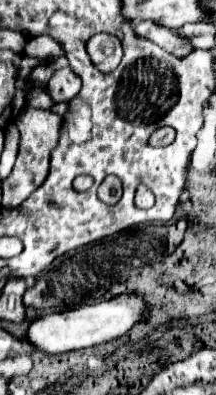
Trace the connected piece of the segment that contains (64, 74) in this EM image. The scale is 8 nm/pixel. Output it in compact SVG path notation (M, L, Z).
M62 67L58 69L54 75L54 79L48 81L48 93L52 95L52 99L56 103L60 101L70 101L74 99L74 95L80 91L82 81L78 75L74 75L72 67Z

